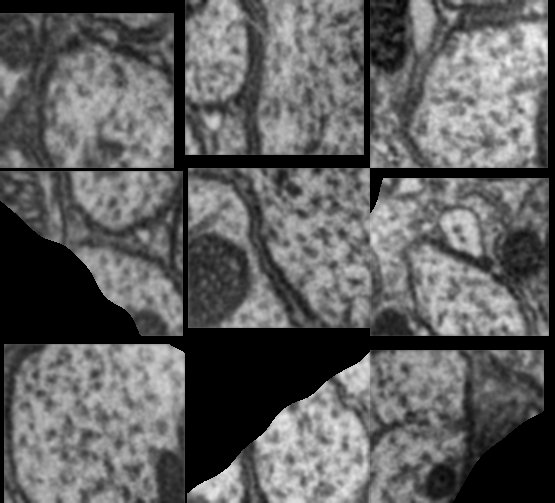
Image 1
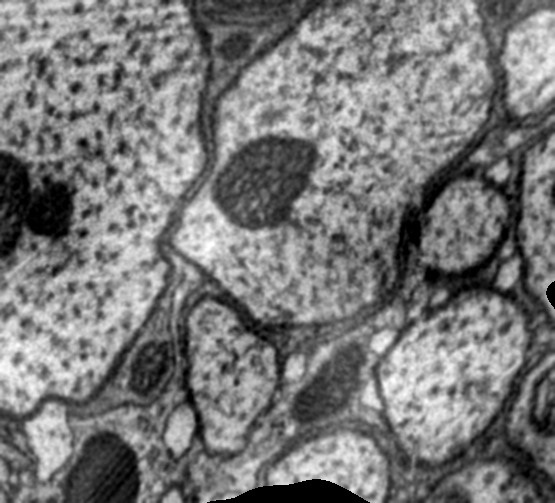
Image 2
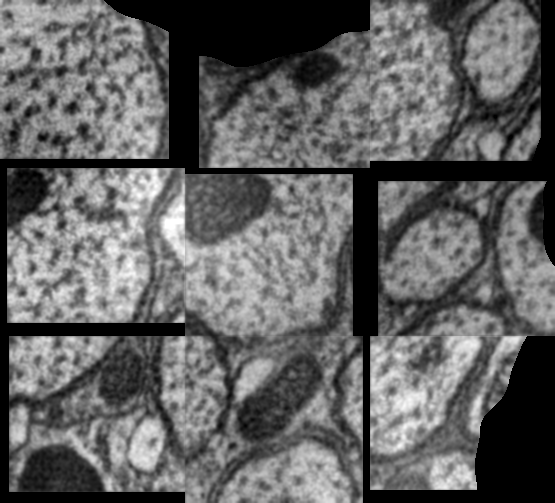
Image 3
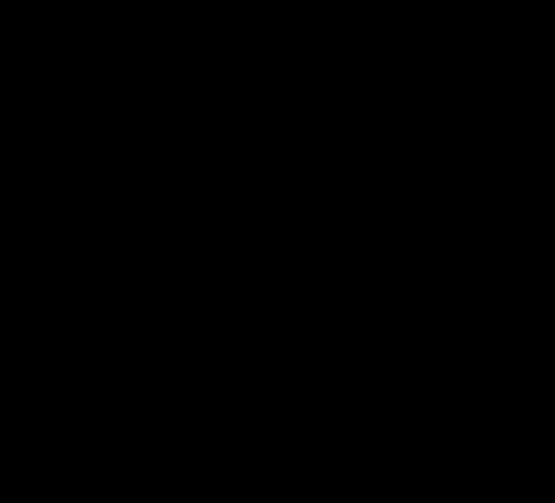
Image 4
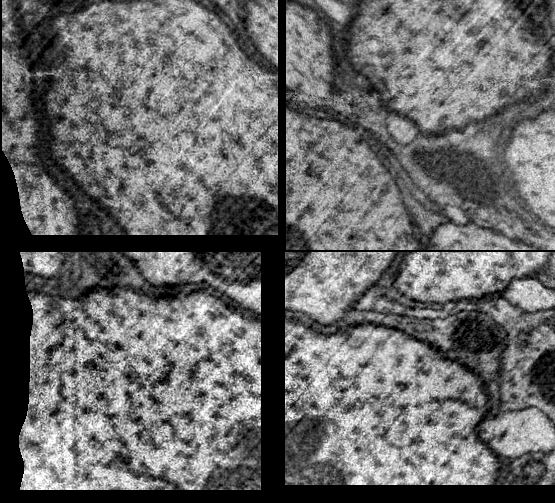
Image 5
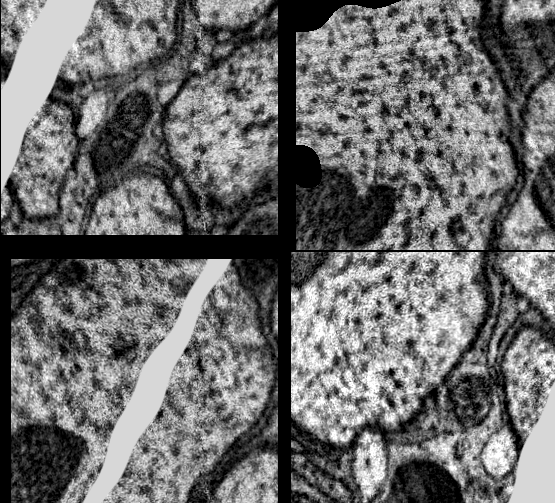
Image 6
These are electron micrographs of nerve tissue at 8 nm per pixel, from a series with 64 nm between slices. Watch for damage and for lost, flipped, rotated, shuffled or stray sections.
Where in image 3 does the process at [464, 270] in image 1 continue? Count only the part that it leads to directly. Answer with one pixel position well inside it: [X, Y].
[185, 395]

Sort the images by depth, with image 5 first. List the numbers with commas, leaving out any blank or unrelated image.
5, 2, 6, 1, 3

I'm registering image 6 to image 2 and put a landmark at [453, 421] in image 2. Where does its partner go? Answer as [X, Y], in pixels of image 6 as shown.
[249, 163]

